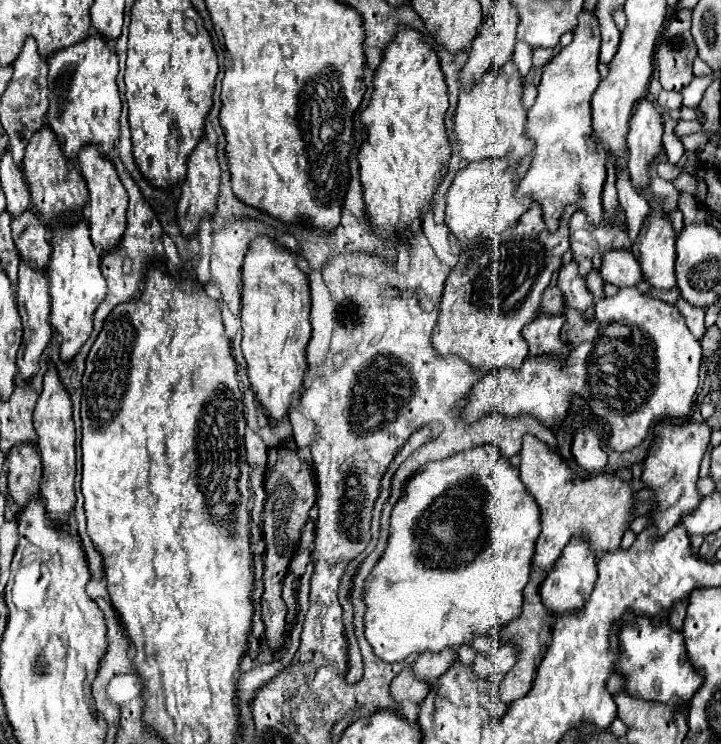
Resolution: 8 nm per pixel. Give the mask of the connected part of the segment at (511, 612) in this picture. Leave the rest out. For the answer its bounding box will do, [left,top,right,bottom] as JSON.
[364,445,540,663]

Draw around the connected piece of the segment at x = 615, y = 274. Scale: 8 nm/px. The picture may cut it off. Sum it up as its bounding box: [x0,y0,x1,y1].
[598,249,642,287]

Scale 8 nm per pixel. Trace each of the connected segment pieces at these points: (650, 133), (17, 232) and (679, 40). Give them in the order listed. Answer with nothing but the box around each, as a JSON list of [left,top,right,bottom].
[[628,97,662,191],[12,209,50,269],[656,9,696,91]]

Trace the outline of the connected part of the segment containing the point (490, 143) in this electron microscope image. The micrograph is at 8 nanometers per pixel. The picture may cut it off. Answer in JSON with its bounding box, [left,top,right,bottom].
[454,61,532,167]

